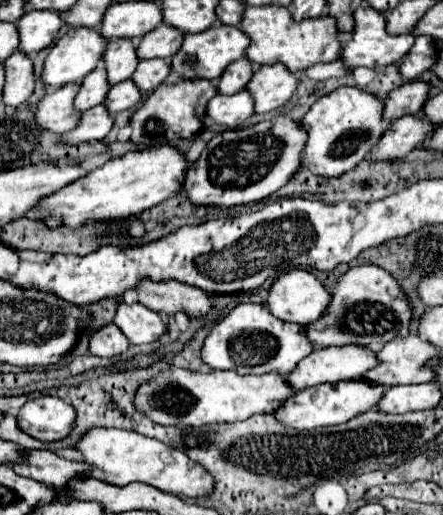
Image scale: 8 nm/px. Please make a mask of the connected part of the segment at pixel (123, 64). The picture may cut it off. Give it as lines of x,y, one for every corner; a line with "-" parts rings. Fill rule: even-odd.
127,39
111,41
105,49
103,61
107,65
107,75
111,85
131,79
131,73
135,73
139,65
139,57
135,57
135,43

